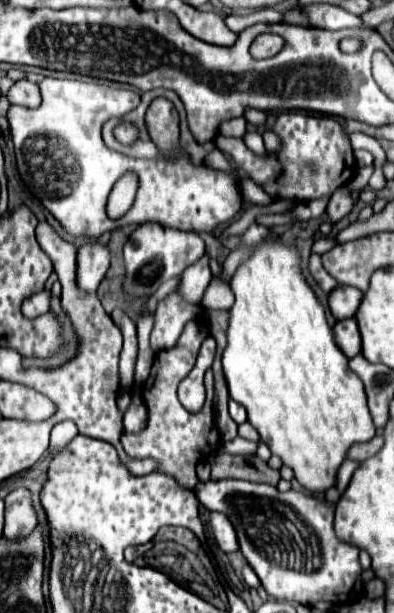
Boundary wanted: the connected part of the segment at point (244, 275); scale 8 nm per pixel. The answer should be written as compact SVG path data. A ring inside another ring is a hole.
M251 223L249 229L241 235L241 247L249 247L251 249L251 255L237 267L233 279L231 279L231 291L235 295L235 303L233 307L229 309L229 327L227 327L227 347L223 351L223 373L225 373L225 381L227 381L227 387L229 387L229 395L233 401L241 403L245 409L247 409L247 421L259 431L261 435L261 441L265 441L271 449L271 453L279 455L281 461L285 465L289 465L293 471L295 471L295 477L297 481L309 489L311 493L315 491L325 491L329 487L335 485L335 475L337 475L337 469L339 465L343 463L345 459L345 453L347 453L347 447L351 447L351 443L357 443L357 441L369 441L373 435L375 435L375 425L371 423L371 415L369 415L369 409L367 409L367 399L365 399L365 391L363 391L363 383L361 379L349 369L349 359L345 357L345 353L337 347L335 343L335 337L333 337L333 329L329 327L327 323L327 315L325 315L325 307L321 305L321 301L317 299L315 291L311 289L311 285L307 283L303 271L301 271L301 255L295 247L291 245L285 245L279 241L279 237L273 237L271 235L271 229L265 227L265 225L259 225L259 223Z

